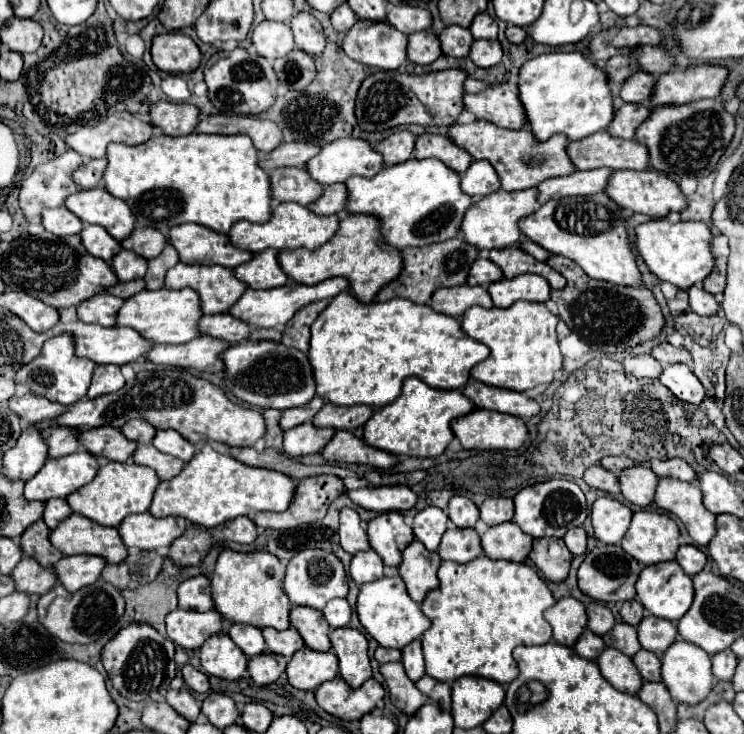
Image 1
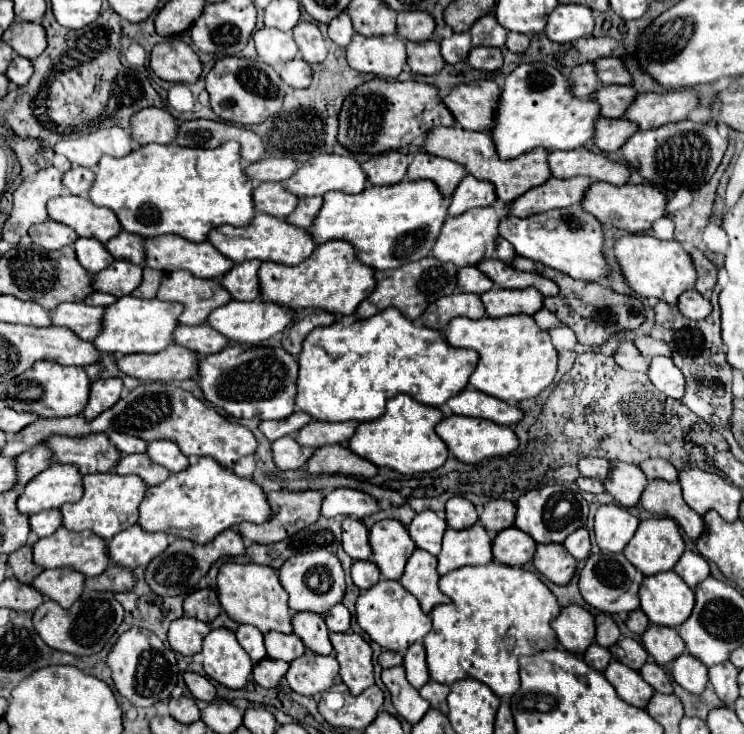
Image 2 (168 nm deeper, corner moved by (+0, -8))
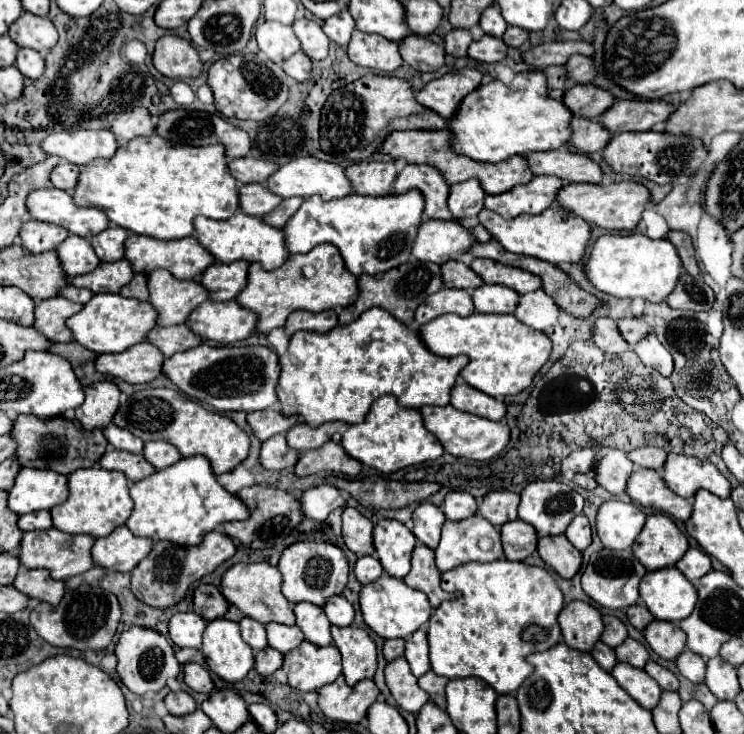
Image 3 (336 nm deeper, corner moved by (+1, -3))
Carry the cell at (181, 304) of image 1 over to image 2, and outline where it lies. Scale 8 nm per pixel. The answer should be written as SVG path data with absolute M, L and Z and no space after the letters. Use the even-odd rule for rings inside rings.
M122 296L114 304L106 306L102 316L102 330L94 338L94 346L106 354L136 354L136 352L160 352L172 344L170 330L178 326L178 318L182 314L182 304L160 302L156 298L142 300L134 296Z

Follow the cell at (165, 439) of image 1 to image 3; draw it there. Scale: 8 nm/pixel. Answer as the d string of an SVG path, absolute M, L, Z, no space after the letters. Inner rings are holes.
M165 441L145 443L143 455L145 455L145 459L149 459L149 463L153 463L155 469L165 469L181 459L181 453L171 443L165 443Z

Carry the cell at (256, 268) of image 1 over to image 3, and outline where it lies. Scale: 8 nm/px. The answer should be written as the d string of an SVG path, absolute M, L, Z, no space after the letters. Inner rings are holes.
M237 261L231 265L213 263L203 271L201 283L209 289L209 299L213 301L229 301L239 295L247 285L247 269L249 263Z

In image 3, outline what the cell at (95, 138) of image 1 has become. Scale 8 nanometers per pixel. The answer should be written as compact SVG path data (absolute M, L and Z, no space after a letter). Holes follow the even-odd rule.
M97 129L97 131L61 131L51 133L43 141L43 151L49 155L57 155L69 163L85 165L85 159L105 157L111 159L119 147L111 129Z

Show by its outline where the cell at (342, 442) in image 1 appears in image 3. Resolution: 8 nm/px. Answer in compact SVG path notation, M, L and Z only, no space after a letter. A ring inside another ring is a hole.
M325 443L317 451L305 451L301 453L297 465L295 465L295 475L305 477L311 473L343 473L349 477L357 477L361 473L363 465L349 457L339 443Z

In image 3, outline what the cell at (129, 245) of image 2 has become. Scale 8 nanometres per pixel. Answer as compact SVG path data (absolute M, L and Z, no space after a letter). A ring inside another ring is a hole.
M109 227L99 235L93 235L89 241L101 261L119 261L125 255L127 231L121 227Z

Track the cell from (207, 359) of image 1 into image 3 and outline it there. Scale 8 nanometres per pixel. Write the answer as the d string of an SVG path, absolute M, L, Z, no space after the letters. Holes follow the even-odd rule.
M149 341L137 343L123 353L99 355L95 361L97 371L119 377L127 383L149 383L161 375L161 361L165 357Z

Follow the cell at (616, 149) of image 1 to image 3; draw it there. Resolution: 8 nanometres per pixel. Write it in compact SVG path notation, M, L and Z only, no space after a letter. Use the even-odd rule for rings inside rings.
M565 147L553 149L553 151L529 153L527 163L529 163L529 167L535 175L553 175L553 177L559 177L559 179L575 181L575 183L601 183L601 179L603 179L603 169L593 159L589 159L587 155L581 155L581 153L571 153Z

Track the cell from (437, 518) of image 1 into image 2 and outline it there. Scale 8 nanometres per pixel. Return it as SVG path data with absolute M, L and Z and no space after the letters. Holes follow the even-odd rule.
M424 510L416 514L412 524L408 526L408 532L416 542L416 546L430 552L432 556L438 556L440 552L444 530L446 530L446 520L432 510Z

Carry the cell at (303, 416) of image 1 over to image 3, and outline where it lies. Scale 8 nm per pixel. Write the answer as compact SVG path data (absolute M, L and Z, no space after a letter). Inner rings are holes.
M263 409L263 411L249 413L247 423L251 425L253 433L261 441L267 441L269 437L273 437L277 433L287 433L297 423L297 417L295 415L281 415L279 409Z

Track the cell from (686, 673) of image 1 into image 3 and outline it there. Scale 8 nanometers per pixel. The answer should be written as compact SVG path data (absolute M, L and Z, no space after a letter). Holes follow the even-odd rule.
M683 651L677 657L677 669L691 683L703 683L703 677L705 677L705 661L703 661L701 655L697 655L693 651Z

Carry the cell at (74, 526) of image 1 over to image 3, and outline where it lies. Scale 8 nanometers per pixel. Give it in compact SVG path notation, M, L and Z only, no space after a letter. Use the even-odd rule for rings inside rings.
M55 527L45 529L45 531L29 531L23 535L19 559L21 559L21 565L27 569L41 569L43 567L43 569L51 571L53 579L67 581L69 577L81 575L95 565L93 557L91 557L93 543L95 543L95 537L91 537L91 535L69 535L69 533L63 533Z

